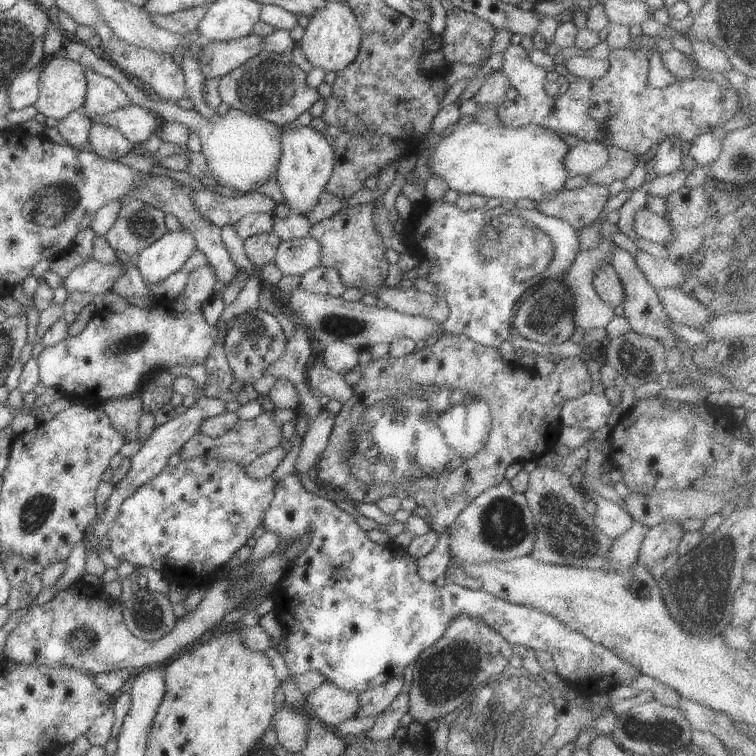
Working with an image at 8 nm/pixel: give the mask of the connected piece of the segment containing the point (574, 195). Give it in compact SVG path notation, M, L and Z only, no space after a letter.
M587 183L581 188L562 189L555 197L540 201L538 211L580 230L599 218L609 197L608 186Z

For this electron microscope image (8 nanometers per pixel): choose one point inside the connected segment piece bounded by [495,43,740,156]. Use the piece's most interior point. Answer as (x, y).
(644, 115)

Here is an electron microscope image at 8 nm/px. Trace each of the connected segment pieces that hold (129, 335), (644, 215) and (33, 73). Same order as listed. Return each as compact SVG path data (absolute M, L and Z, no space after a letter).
M210 264L195 268L189 272L186 287L178 296L169 301L159 299L149 309L140 309L134 305L129 305L123 311L112 311L107 304L101 305L99 312L87 322L82 332L75 336L68 335L64 340L51 347L45 347L37 358L39 364L39 380L46 387L58 389L61 393L90 394L90 390L100 390L102 400L108 398L131 397L138 391L144 391L149 385L142 383L142 376L148 374L152 369L168 369L176 365L190 366L195 364L205 364L206 357L211 351L212 345L217 337L216 327L208 325L202 315L202 302L208 300L213 293L215 280L215 270Z
M648 206L636 211L633 228L638 237L660 244L668 244L673 237L673 228L667 219L650 211Z
M48 58L40 66L32 67L20 73L7 88L11 110L20 110L26 106L34 105L39 97L39 76L42 68L46 66Z

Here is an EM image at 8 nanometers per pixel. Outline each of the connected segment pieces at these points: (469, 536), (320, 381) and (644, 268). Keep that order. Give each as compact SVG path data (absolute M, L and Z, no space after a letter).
M504 478L473 498L451 524L451 556L464 562L504 562L528 555L535 545L535 520L525 493L516 492Z
M324 364L308 366L309 386L320 390L328 398L344 404L353 394L353 386L344 379L344 375L334 372Z
M639 249L633 257L638 268L655 289L679 288L679 284L685 282L685 272L669 258L660 258L642 249Z

